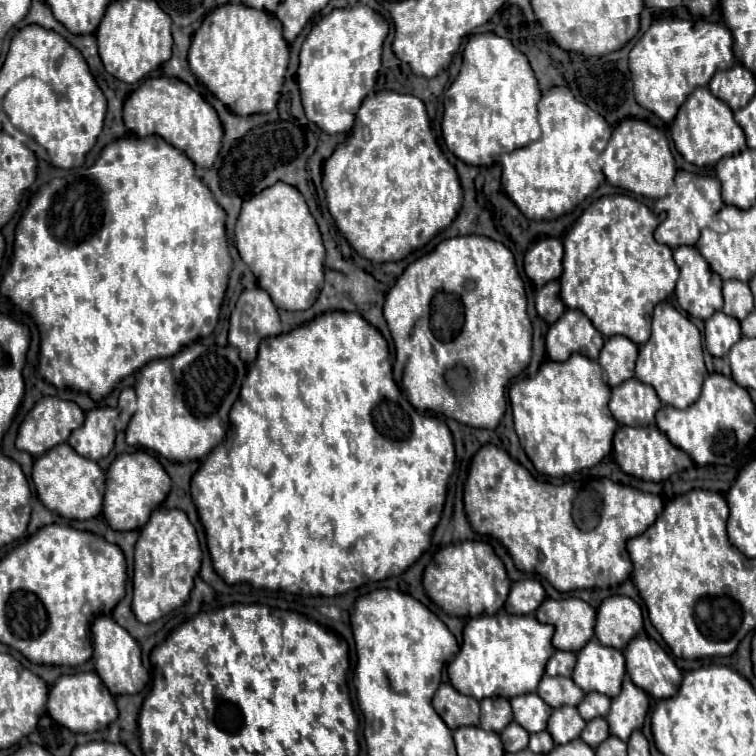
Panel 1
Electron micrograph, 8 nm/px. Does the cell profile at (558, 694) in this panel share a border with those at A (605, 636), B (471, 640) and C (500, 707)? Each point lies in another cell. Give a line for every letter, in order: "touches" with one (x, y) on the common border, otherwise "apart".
A: apart
B: touches (539, 682)
C: apart

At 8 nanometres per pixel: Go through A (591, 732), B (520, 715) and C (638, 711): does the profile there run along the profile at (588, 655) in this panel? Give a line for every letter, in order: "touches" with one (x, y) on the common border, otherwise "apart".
A: apart
B: apart
C: touches (621, 686)

